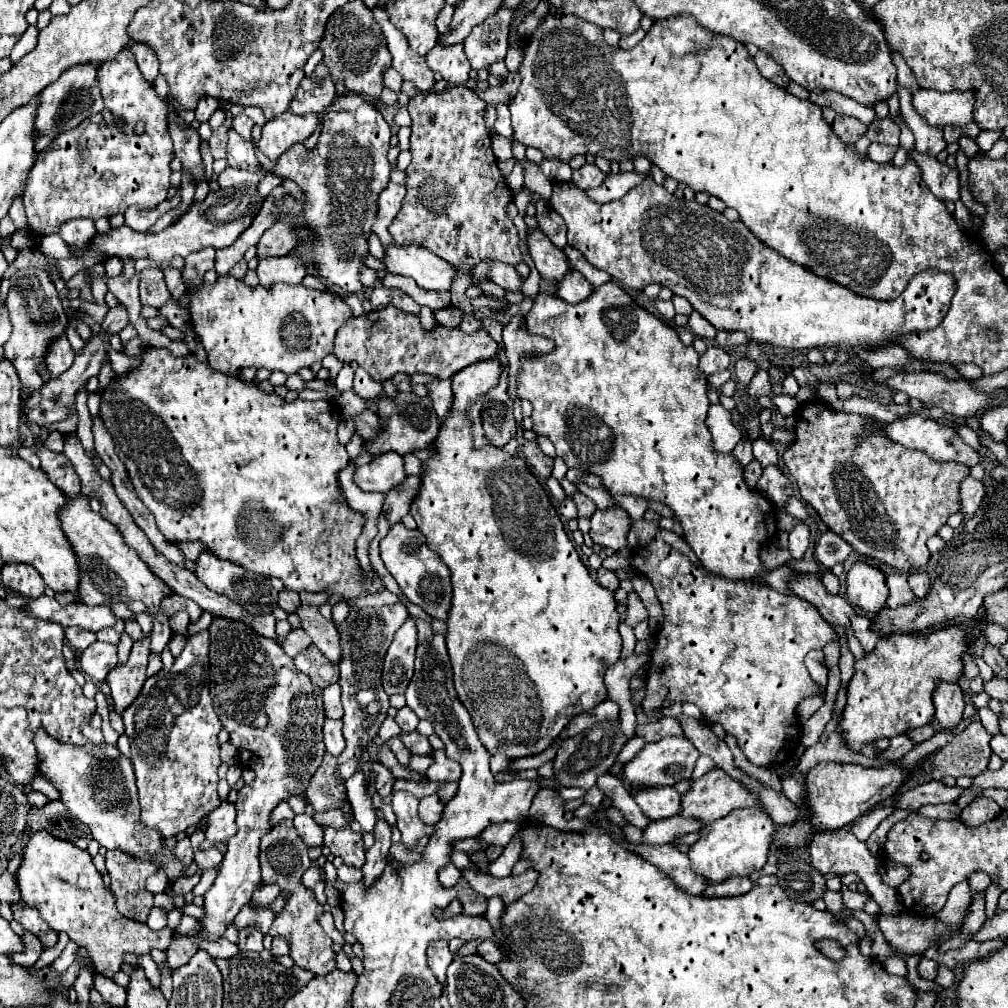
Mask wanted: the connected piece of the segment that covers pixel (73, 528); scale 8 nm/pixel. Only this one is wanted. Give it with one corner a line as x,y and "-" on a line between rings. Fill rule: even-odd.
78,495
76,499
66,497
66,507
60,511
60,521
74,553
78,555
82,581
80,581
80,601
86,605
106,605
106,603
128,603
142,601
152,613
158,611
158,601
170,597
174,591
156,577
148,565
130,549
122,539
120,531
94,513
88,505
88,497

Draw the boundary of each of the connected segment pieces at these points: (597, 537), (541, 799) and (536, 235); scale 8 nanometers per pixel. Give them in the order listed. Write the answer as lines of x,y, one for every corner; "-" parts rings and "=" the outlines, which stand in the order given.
608,507
608,509
598,509
592,515
592,527
590,527
590,537
594,539
596,545
608,547
614,553
620,549
628,547
628,531
630,531
630,515
622,507
=
542,788
530,807
530,819
542,825
556,827
560,831
582,831
590,823
590,819
578,819
574,817
572,821
564,819
565,801
554,790
=
530,229
528,231
526,245
528,245
528,253
530,253
536,269
540,271
540,275
544,279
558,281
570,271
570,265
568,265
568,259
564,255
564,251
554,247
550,243
550,239
540,229

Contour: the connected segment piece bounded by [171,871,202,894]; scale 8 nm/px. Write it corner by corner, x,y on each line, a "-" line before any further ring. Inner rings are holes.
202,871
196,872
192,877
182,877
174,883
174,885
171,885
171,889
175,894
186,894
198,884
201,878

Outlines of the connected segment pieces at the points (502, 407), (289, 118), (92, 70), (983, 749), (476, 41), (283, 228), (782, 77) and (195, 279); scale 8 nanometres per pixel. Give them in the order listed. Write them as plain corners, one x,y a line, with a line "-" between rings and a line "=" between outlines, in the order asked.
504,365
498,385
488,391
482,403
484,433
496,447
504,447
510,439
516,437
516,421
512,415
514,401
508,395
508,387
508,365
=
286,111
264,125
262,139
258,141
258,149
270,159
278,159
292,145
304,143
316,131
318,125
320,125
320,117
316,113
294,115
=
96,65
70,67
68,71
64,71
64,75
60,75
60,79
56,83
52,83
52,87
46,87
40,93
40,107
38,107
38,117
36,117
38,139
40,137
56,137
60,133
66,133
66,131
74,129
86,117
106,111
102,95
100,95
100,87
96,83
96,73
98,73
=
974,719
964,731
954,735
954,739
932,753
930,771
932,779
940,781
946,775
952,777
976,777
980,775
990,761
990,735
978,719
=
500,9
492,19
478,23
464,39
464,51
472,69
486,69
490,63
502,61
508,51
508,29
514,21
512,9
=
290,221
274,223
258,243
258,257
272,257
272,255
288,255
300,241
298,225
=
758,51
754,55
754,63
756,63
760,75
764,75
764,79
768,79
770,83
774,83
778,87
786,87
788,85
790,79
786,77
784,69
776,61
772,61
772,57
768,57
764,51
=
208,247
186,257
186,269
182,271
182,279
188,289
202,285
202,275
214,269
214,255
216,255
216,249

